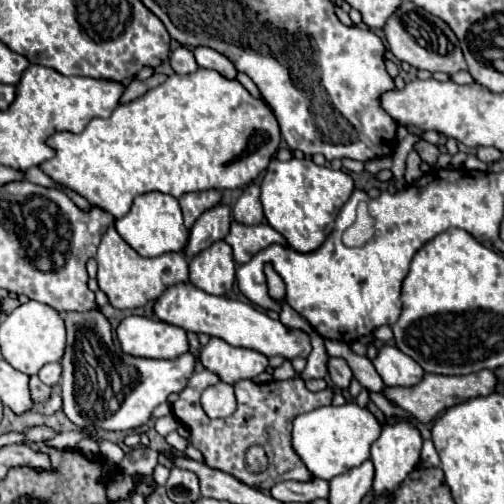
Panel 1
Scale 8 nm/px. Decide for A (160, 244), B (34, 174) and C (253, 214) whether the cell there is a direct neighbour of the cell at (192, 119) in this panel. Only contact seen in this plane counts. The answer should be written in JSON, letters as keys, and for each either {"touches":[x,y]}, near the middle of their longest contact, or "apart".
{"A":{"touches":[145,193]},"B":{"touches":[49,177]},"C":{"touches":[248,184]}}

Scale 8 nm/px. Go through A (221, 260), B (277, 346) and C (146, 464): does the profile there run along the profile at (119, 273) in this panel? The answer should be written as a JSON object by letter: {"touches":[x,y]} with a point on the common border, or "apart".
{"A":{"touches":[188,270]},"B":{"touches":[170,286]},"C":"apart"}

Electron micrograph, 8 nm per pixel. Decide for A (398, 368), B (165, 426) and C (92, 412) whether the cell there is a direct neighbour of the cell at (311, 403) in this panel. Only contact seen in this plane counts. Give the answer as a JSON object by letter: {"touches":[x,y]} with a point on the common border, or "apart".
{"A":"apart","B":{"touches":[175,418]},"C":{"touches":[188,380]}}

